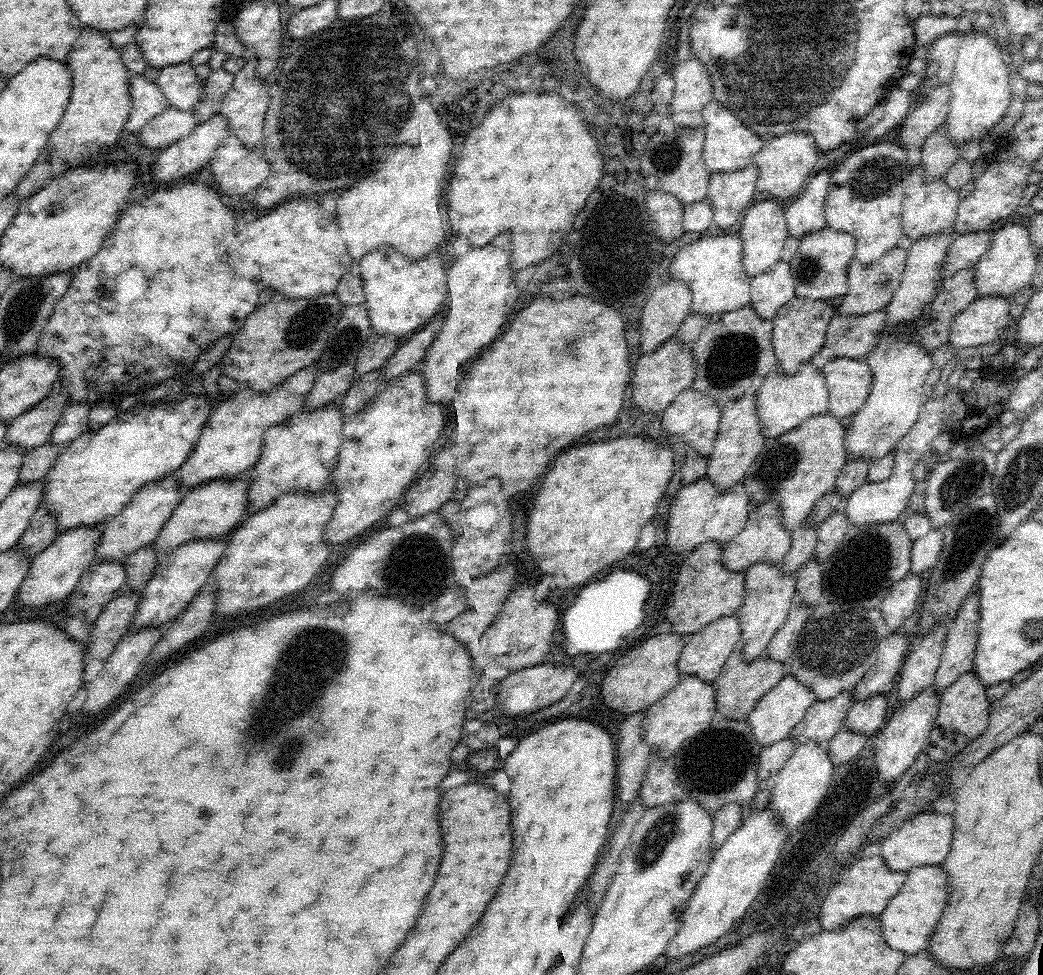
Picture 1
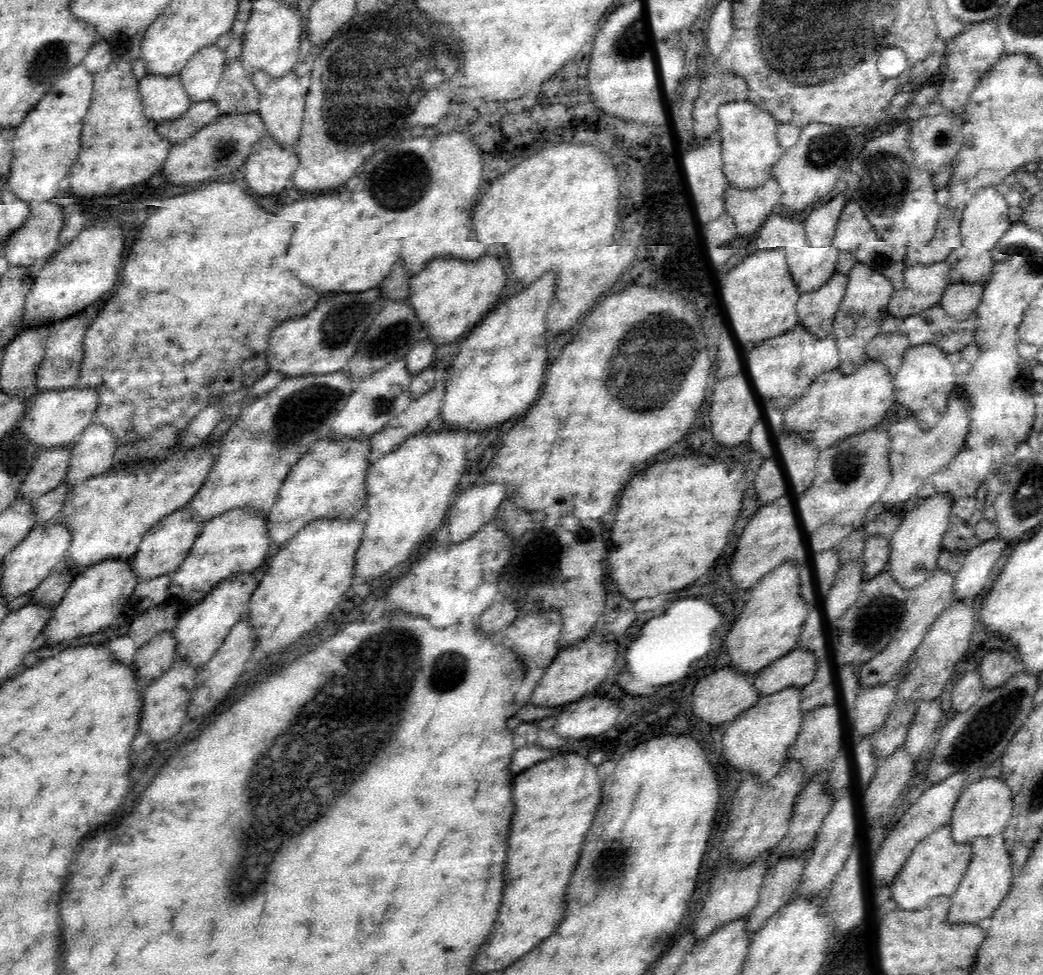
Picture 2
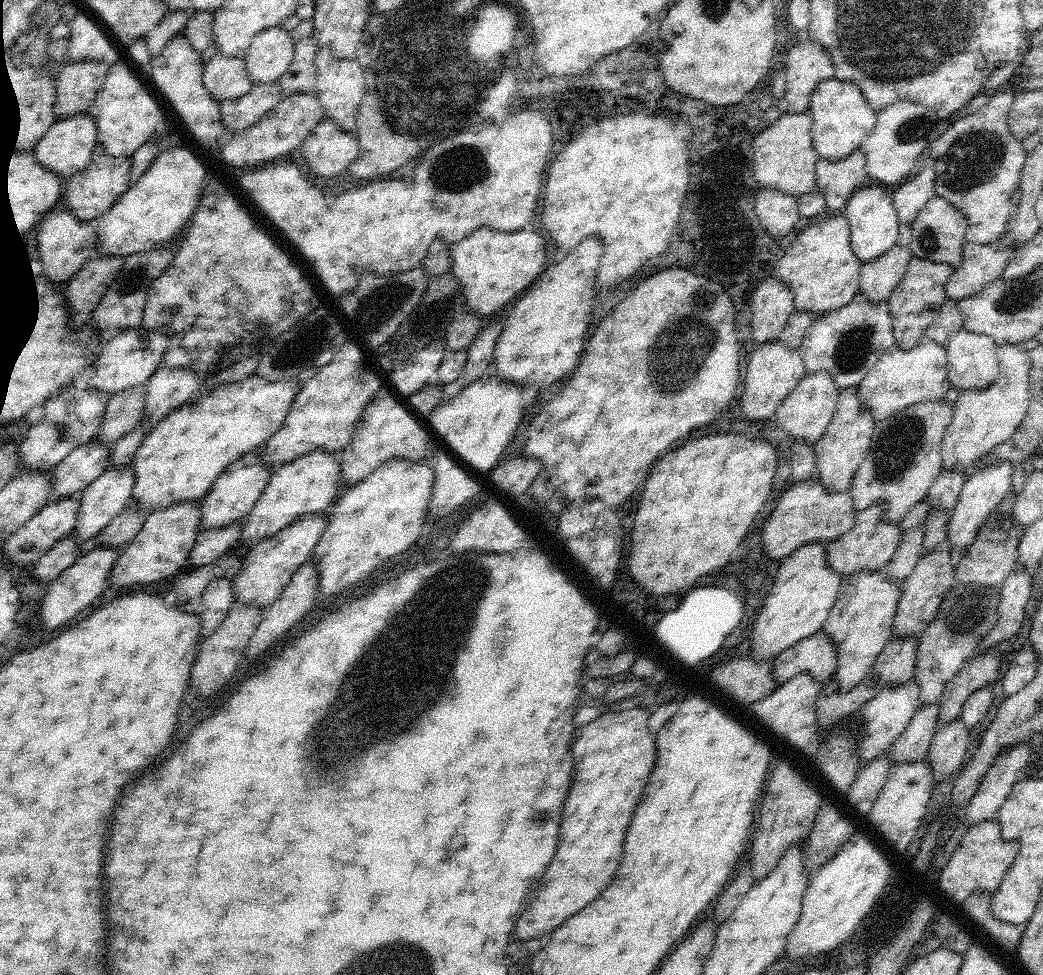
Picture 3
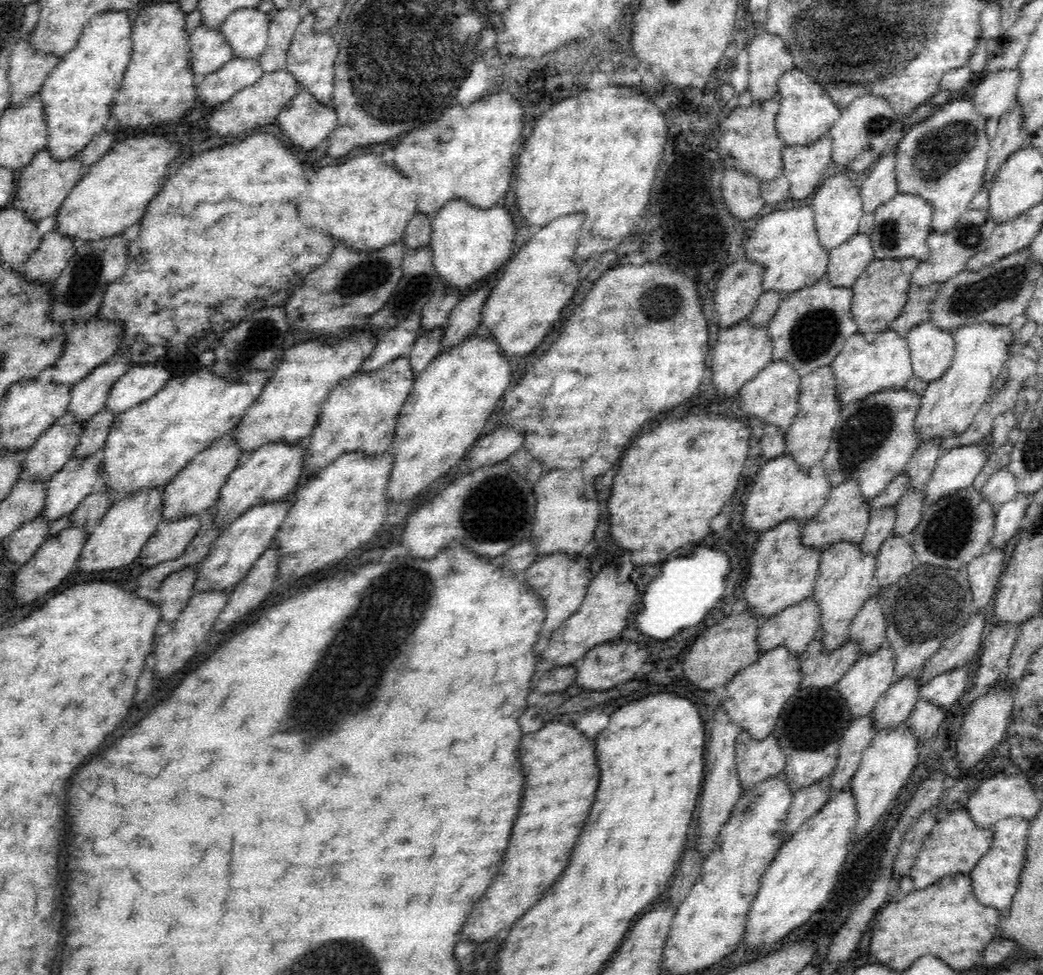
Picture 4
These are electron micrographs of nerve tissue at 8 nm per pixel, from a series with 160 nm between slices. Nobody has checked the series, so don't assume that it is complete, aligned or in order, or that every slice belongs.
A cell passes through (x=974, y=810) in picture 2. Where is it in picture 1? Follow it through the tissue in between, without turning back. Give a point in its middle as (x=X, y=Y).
(x=926, y=841)

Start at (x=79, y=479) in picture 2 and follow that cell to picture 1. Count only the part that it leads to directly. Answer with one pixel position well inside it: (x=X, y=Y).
(x=75, y=420)

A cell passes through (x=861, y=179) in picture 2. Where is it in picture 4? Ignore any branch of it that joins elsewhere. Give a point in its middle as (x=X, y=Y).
(x=944, y=160)

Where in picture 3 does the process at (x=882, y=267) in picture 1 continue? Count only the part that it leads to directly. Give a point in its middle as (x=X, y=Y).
(x=981, y=265)

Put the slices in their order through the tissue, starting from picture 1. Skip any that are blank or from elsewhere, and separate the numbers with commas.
1, 4, 3, 2

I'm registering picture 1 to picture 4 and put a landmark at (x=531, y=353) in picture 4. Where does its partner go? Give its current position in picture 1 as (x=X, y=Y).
(x=446, y=422)

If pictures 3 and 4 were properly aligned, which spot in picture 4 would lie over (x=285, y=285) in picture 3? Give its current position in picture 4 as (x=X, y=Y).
(x=218, y=305)

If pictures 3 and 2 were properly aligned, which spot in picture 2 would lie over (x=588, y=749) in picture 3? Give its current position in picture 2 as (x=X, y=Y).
(x=545, y=780)

